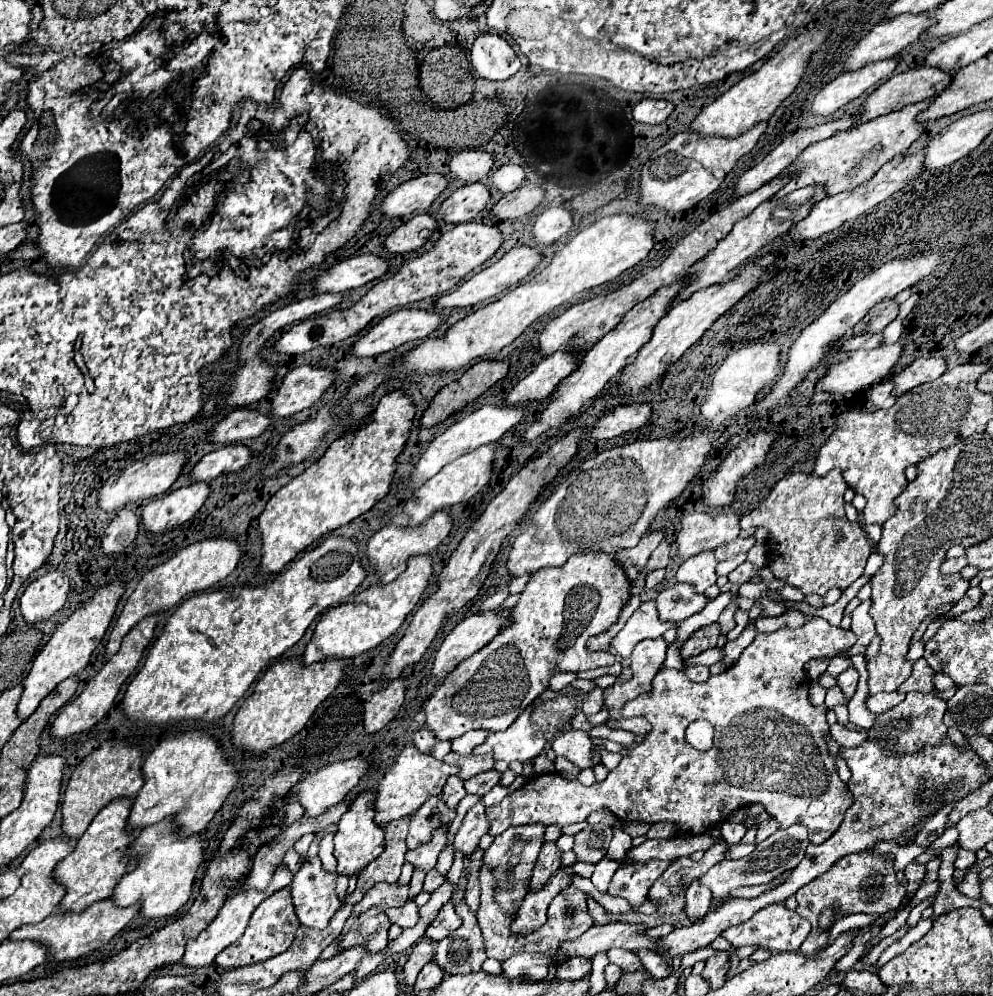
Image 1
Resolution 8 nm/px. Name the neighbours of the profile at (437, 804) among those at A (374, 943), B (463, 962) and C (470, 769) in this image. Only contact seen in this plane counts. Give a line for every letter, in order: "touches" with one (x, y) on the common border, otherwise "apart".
A: apart
B: apart
C: apart

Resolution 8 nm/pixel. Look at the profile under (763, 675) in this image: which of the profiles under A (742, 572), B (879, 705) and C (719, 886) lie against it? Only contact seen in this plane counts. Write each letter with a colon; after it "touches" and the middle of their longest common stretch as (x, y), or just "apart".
A: apart
B: apart
C: touches (801, 825)

